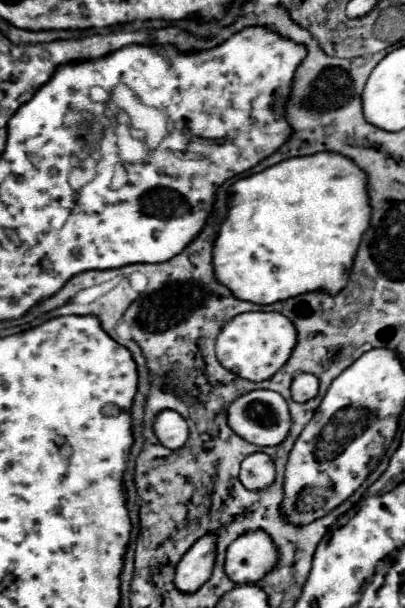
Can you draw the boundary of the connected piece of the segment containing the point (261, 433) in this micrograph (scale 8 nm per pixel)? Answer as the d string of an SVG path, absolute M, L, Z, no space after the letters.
M260 388L260 390L246 392L240 398L236 398L228 408L228 426L232 428L232 432L256 446L280 444L286 438L286 434L290 432L290 424L292 424L292 420L290 420L286 400L278 392L272 392L272 390Z

